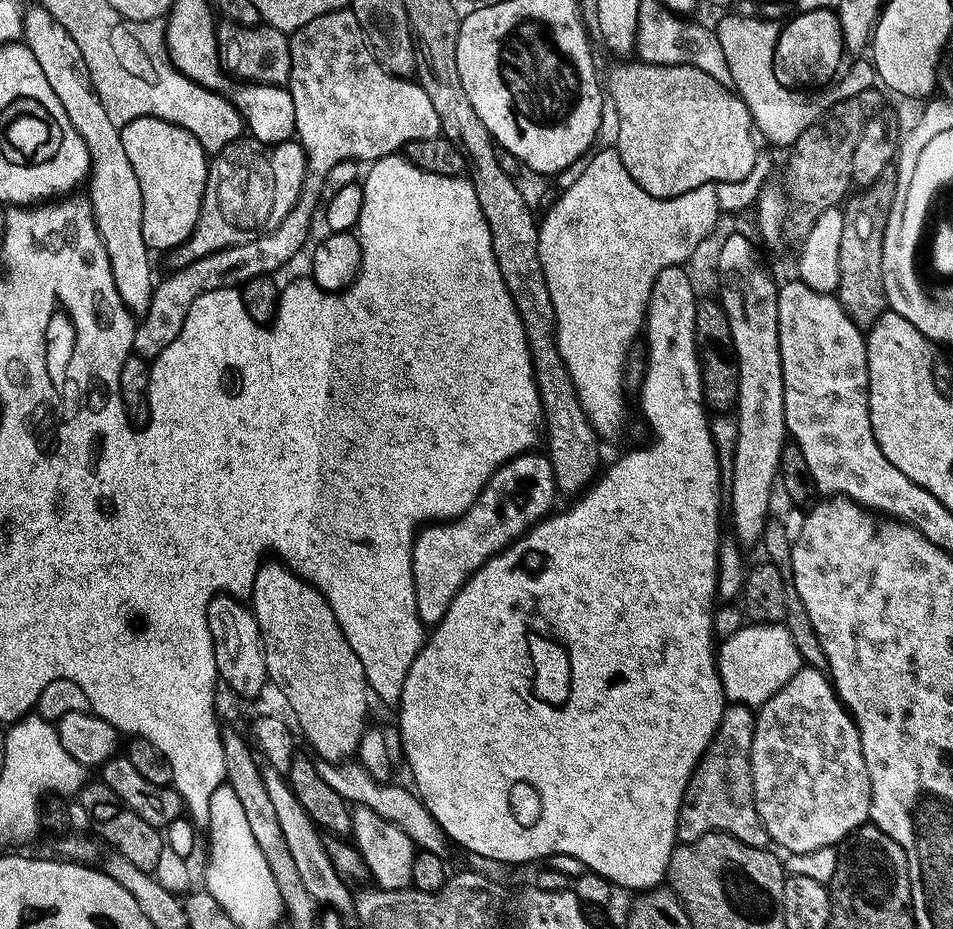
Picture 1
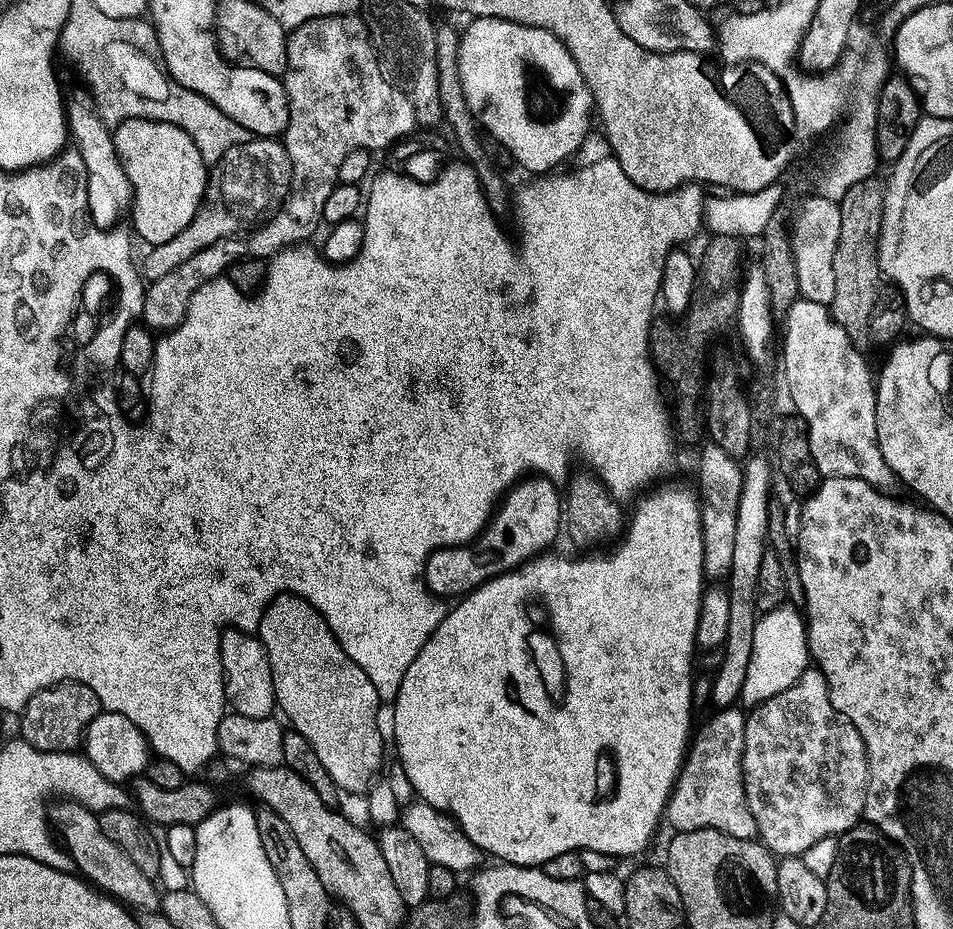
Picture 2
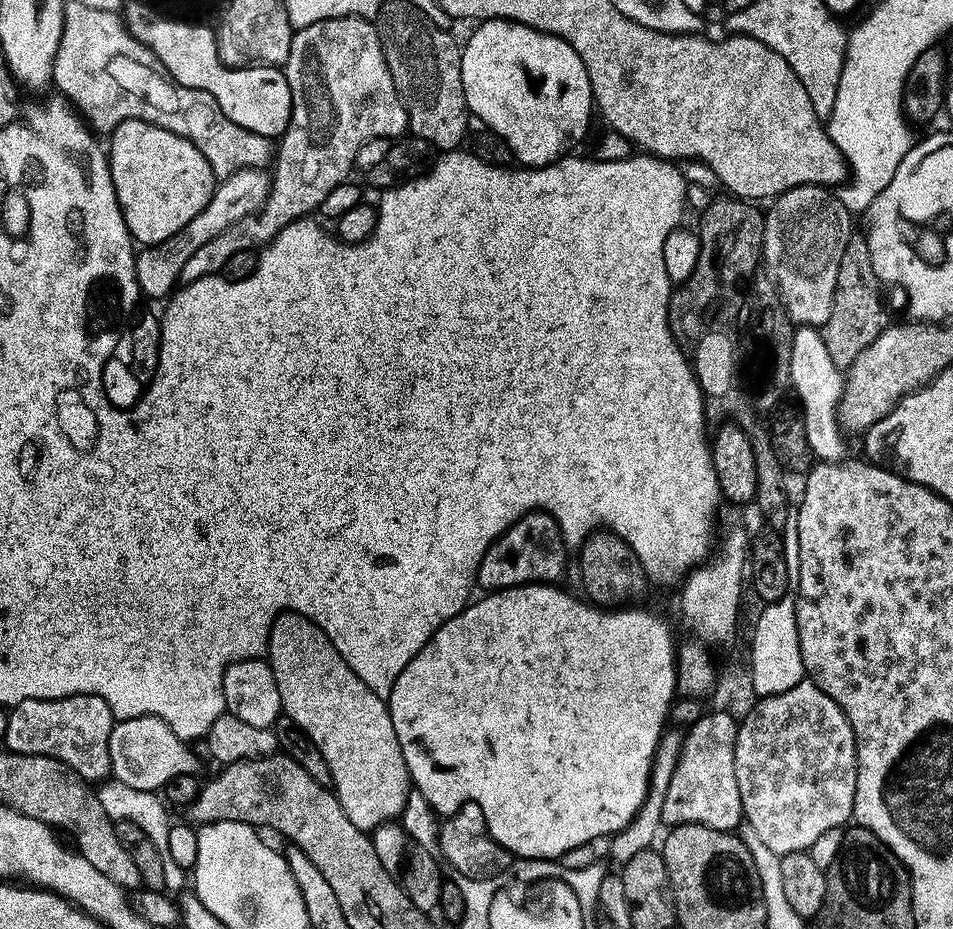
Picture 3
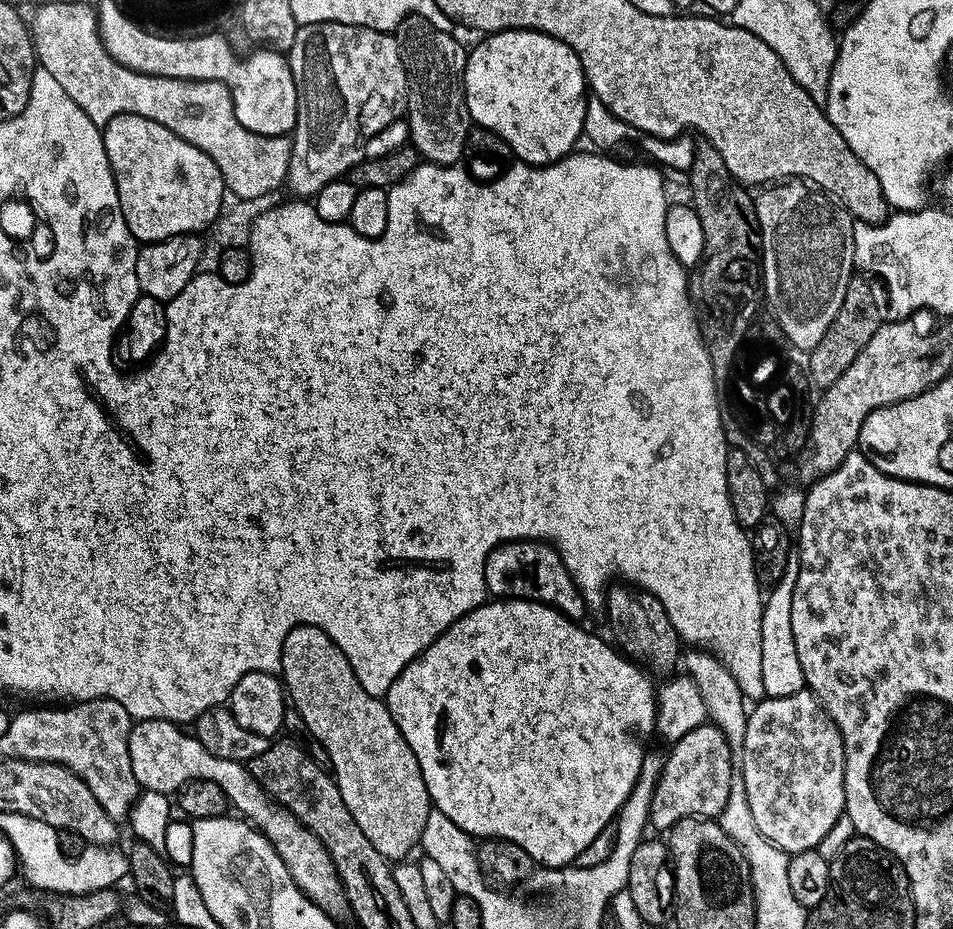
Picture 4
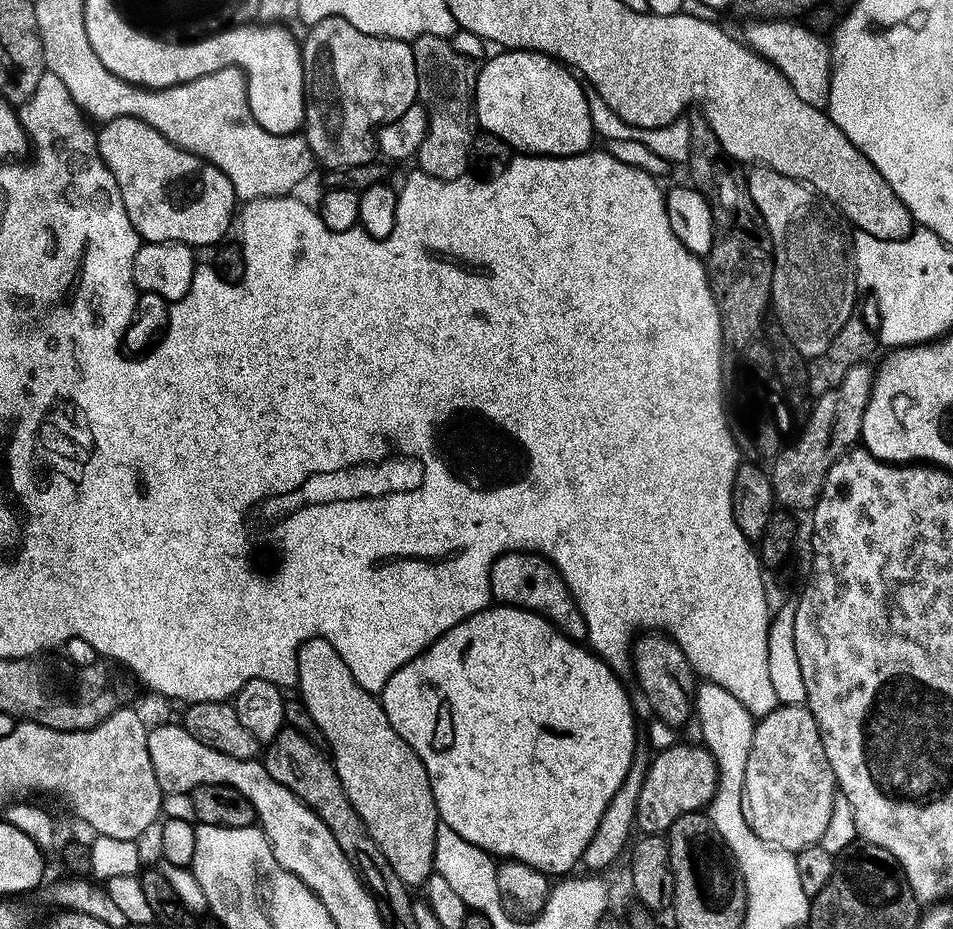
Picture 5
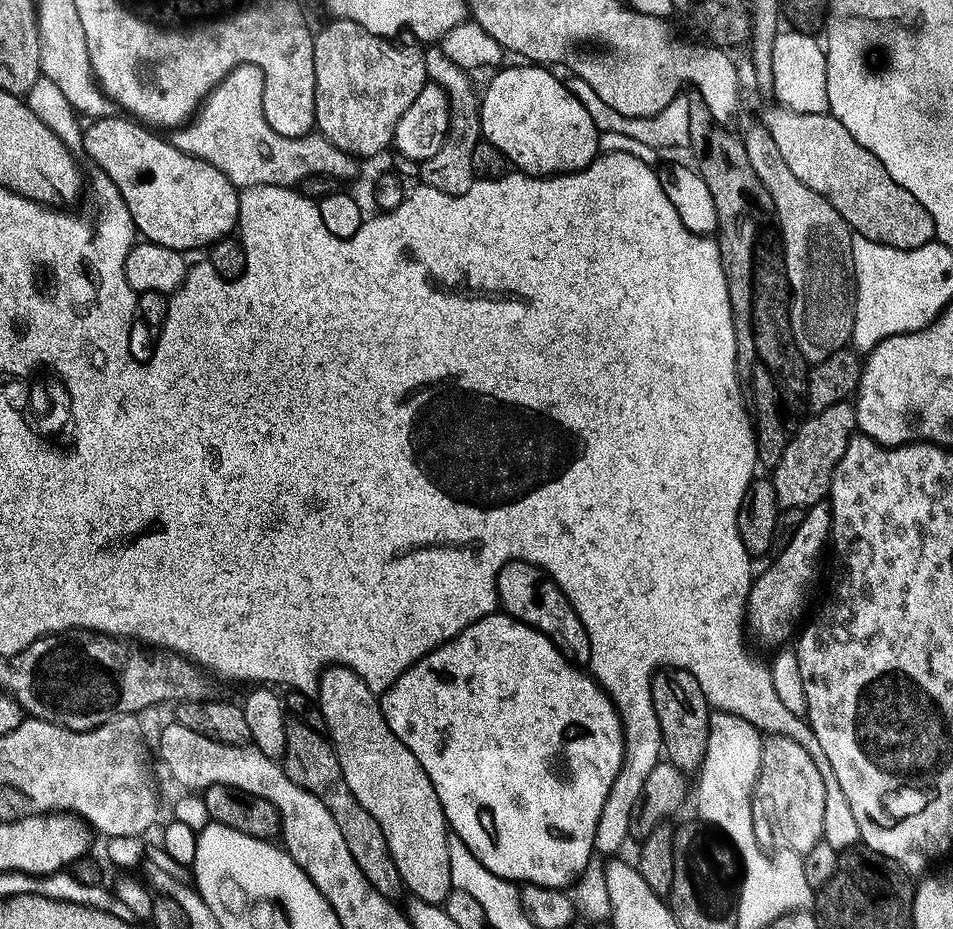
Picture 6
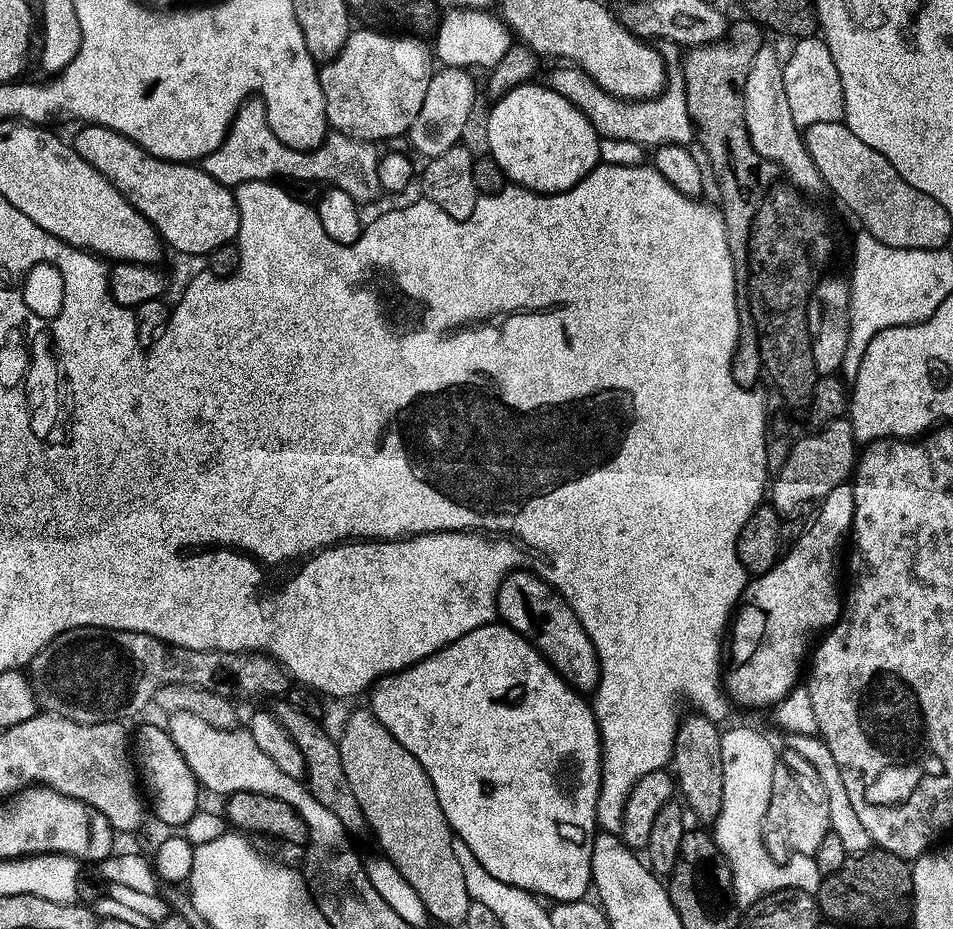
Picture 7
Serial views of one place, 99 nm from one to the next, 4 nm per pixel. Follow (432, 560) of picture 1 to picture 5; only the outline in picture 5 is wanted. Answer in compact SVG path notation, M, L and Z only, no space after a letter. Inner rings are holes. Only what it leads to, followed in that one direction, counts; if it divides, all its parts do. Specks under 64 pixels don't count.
M506 552L492 563L490 583L493 601L519 605L548 617L569 640L580 642L587 637L588 627L584 615L576 609L576 599L551 560L537 556L535 552Z

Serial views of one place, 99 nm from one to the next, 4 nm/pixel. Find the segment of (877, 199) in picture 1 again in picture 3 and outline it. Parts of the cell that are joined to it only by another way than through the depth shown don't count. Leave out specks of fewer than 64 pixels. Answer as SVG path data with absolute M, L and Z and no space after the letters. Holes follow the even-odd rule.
M854 234L842 252L830 316L820 328L826 350L841 370L852 365L858 354L866 350L890 323L880 298L880 287L882 281L873 265L868 239L865 235Z

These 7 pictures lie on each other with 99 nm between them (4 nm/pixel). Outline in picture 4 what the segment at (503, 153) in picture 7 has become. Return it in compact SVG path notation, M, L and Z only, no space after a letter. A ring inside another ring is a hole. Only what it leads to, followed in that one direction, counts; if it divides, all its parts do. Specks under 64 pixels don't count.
M508 29L495 33L489 33L476 49L468 52L468 65L464 71L464 97L468 107L468 115L473 125L479 126L486 131L492 131L500 135L510 146L512 156L521 164L529 166L539 166L542 164L553 164L555 160L561 160L563 156L569 155L577 147L576 139L579 141L584 135L584 119L586 118L586 102L590 95L590 89L584 79L582 62L578 62L578 54L570 50L560 39L542 34L538 31L528 29Z

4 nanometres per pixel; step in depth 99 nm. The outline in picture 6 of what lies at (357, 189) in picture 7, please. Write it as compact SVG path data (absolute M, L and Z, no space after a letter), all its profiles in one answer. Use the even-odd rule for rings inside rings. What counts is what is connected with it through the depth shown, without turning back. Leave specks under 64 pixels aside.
M238 68L224 72L191 119L173 131L176 133L170 136L170 142L178 150L202 158L202 162L210 162L210 166L222 170L238 190L250 186L286 188L299 185L301 180L311 176L329 176L338 182L354 179L357 157L338 150L338 146L324 136L294 136L279 132L268 121L263 82L264 75L256 69Z

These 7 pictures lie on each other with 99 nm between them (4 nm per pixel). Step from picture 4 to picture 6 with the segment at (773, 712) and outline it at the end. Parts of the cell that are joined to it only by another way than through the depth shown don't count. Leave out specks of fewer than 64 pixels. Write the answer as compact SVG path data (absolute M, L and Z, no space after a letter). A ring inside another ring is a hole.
M768 736L762 746L760 759L760 773L756 776L756 783L752 790L752 821L754 834L761 841L772 840L776 848L788 854L803 854L810 850L818 841L824 839L822 817L826 807L826 786L822 786L821 775L814 766L814 758L806 754L806 750L794 738L785 736Z

